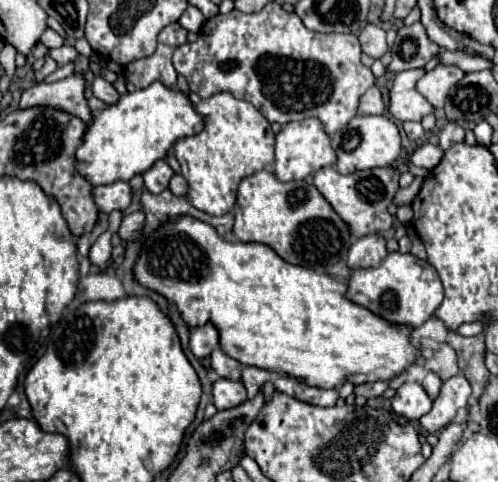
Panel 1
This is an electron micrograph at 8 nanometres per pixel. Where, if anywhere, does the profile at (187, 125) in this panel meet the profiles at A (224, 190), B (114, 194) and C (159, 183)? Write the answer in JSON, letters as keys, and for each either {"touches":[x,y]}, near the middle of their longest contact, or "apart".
{"A":{"touches":[199,131]},"B":{"touches":[112,182]},"C":{"touches":[153,165]}}

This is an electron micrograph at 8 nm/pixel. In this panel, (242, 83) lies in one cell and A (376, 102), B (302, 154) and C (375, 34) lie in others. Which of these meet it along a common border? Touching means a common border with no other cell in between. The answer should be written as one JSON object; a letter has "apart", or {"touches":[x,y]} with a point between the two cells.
{"A":{"touches":[362,96]},"B":{"touches":[311,117]},"C":{"touches":[359,43]}}

